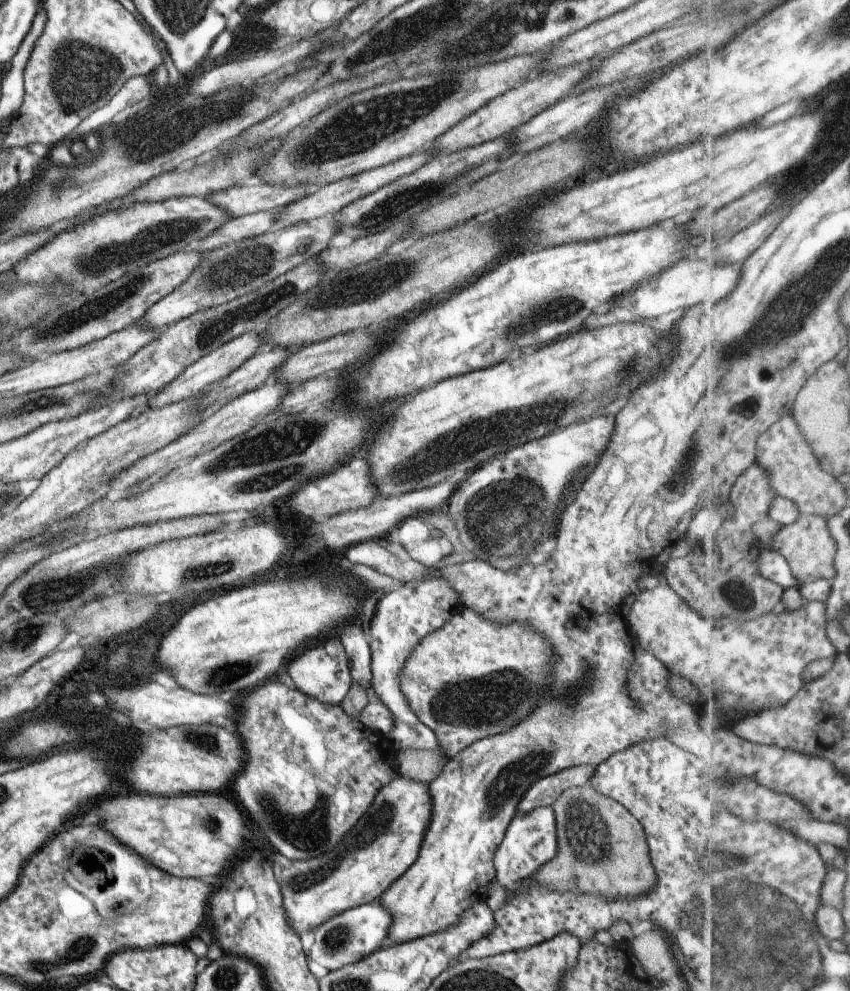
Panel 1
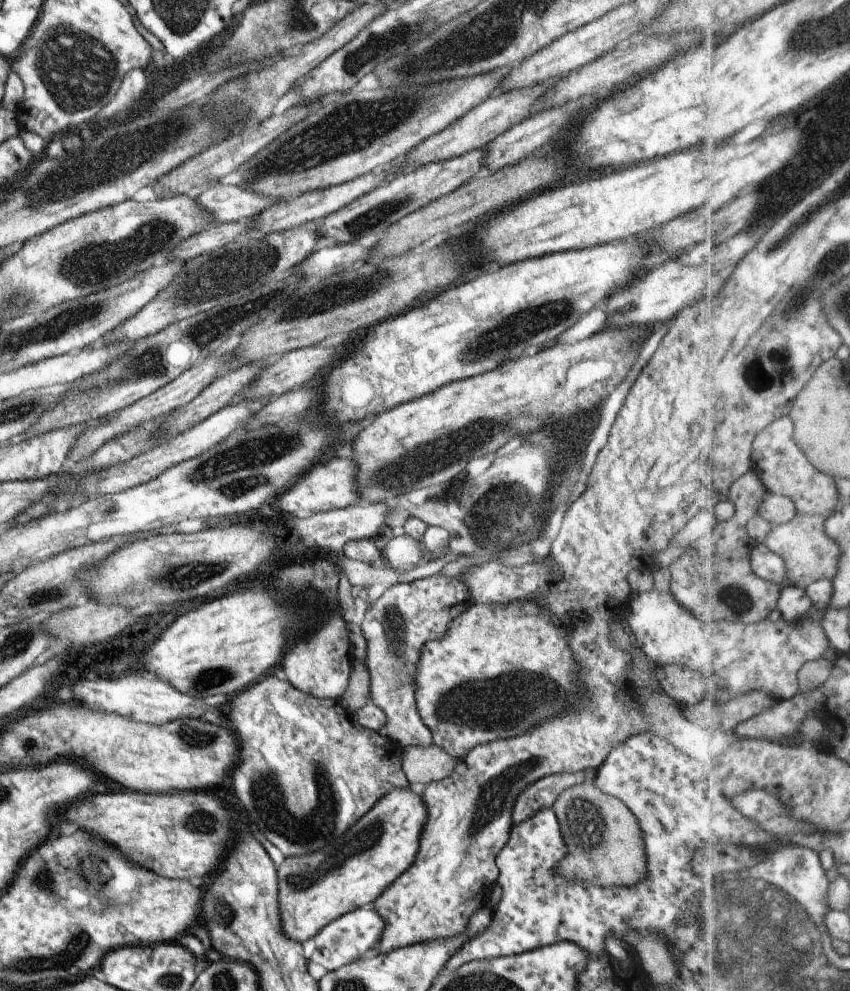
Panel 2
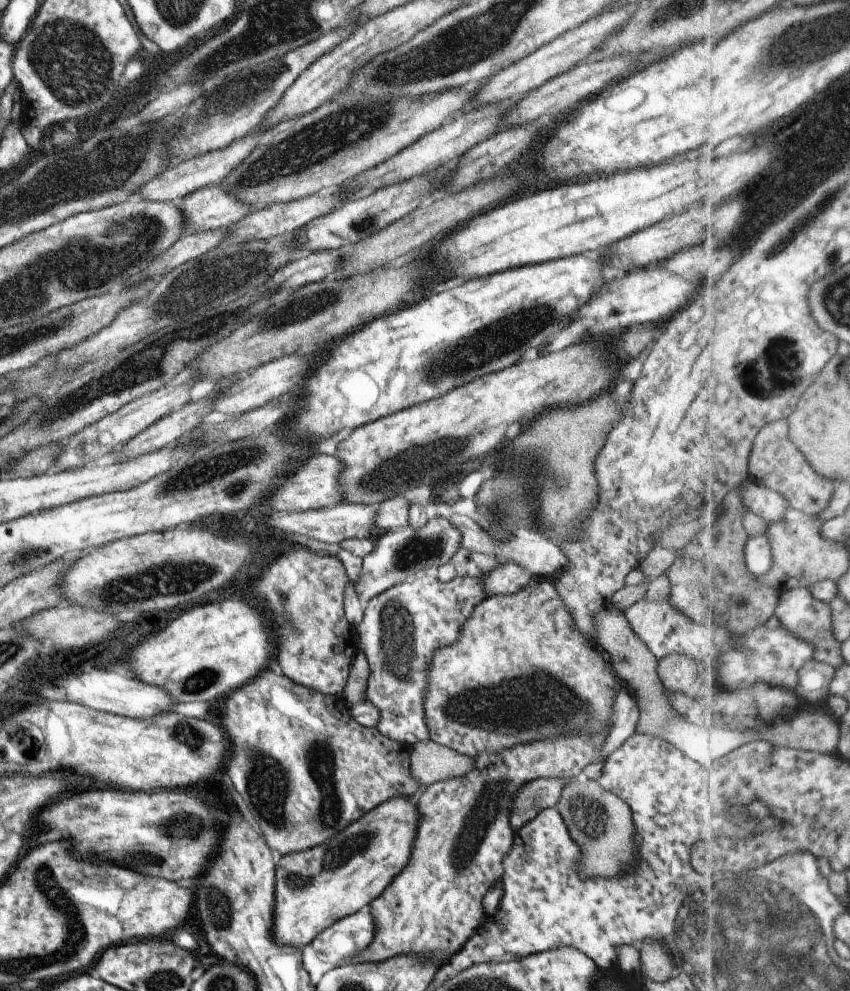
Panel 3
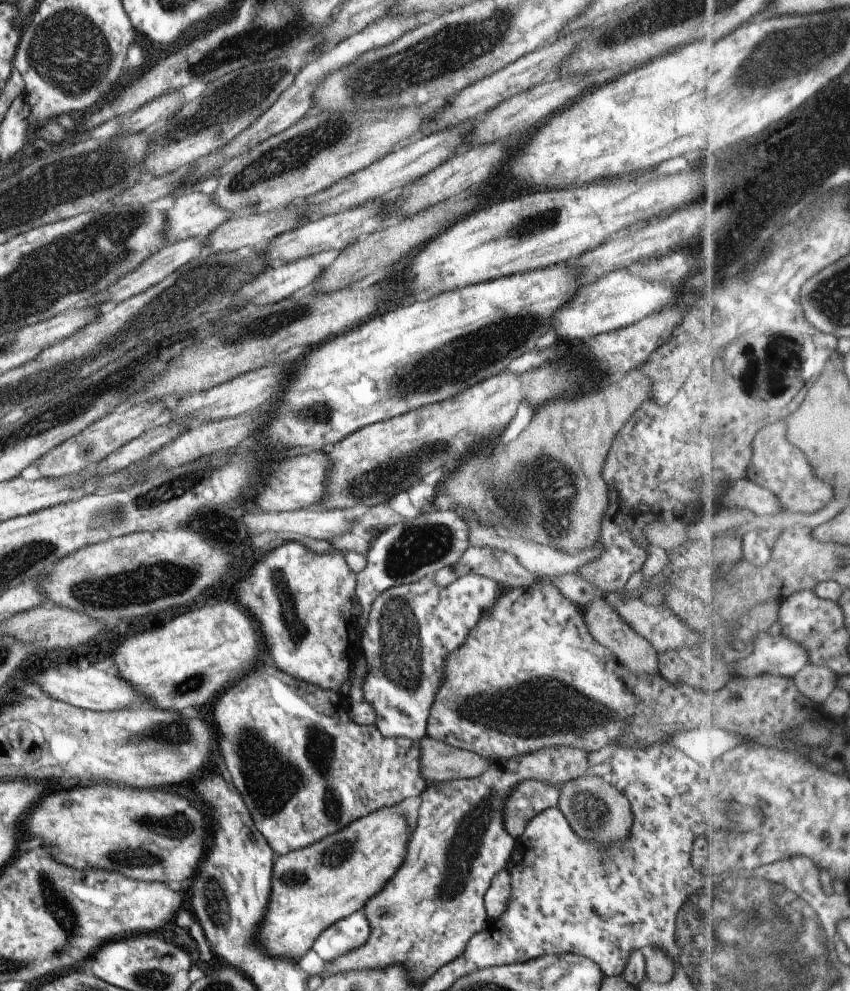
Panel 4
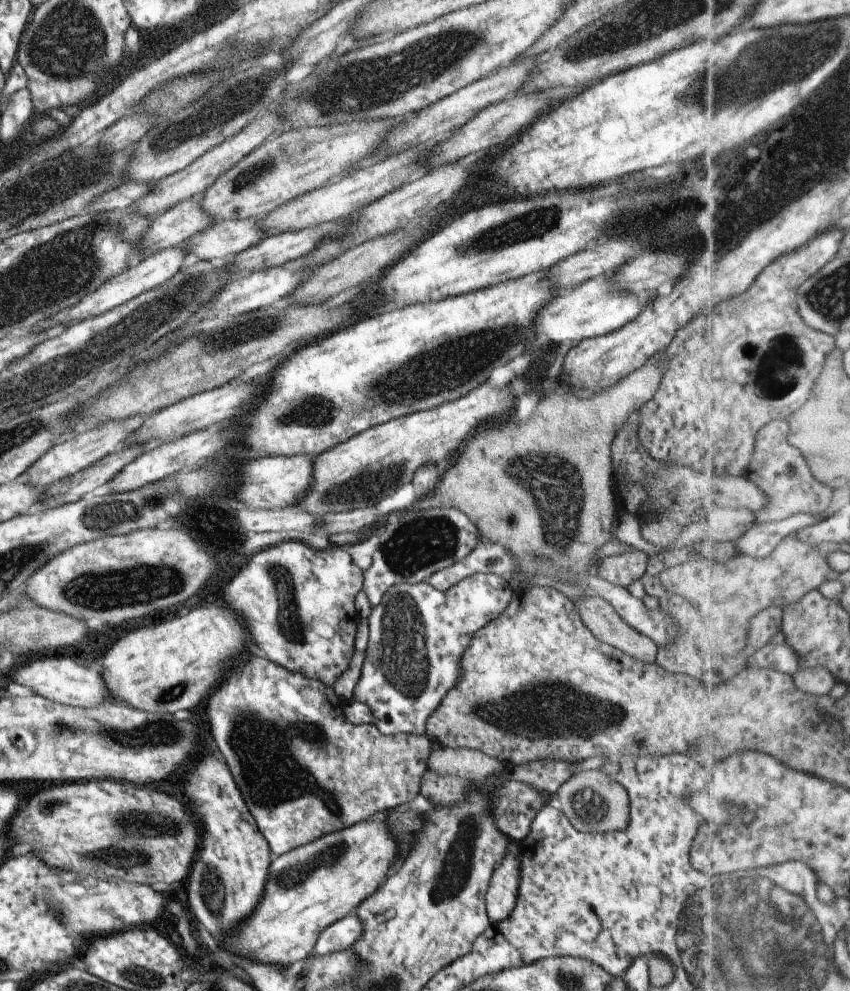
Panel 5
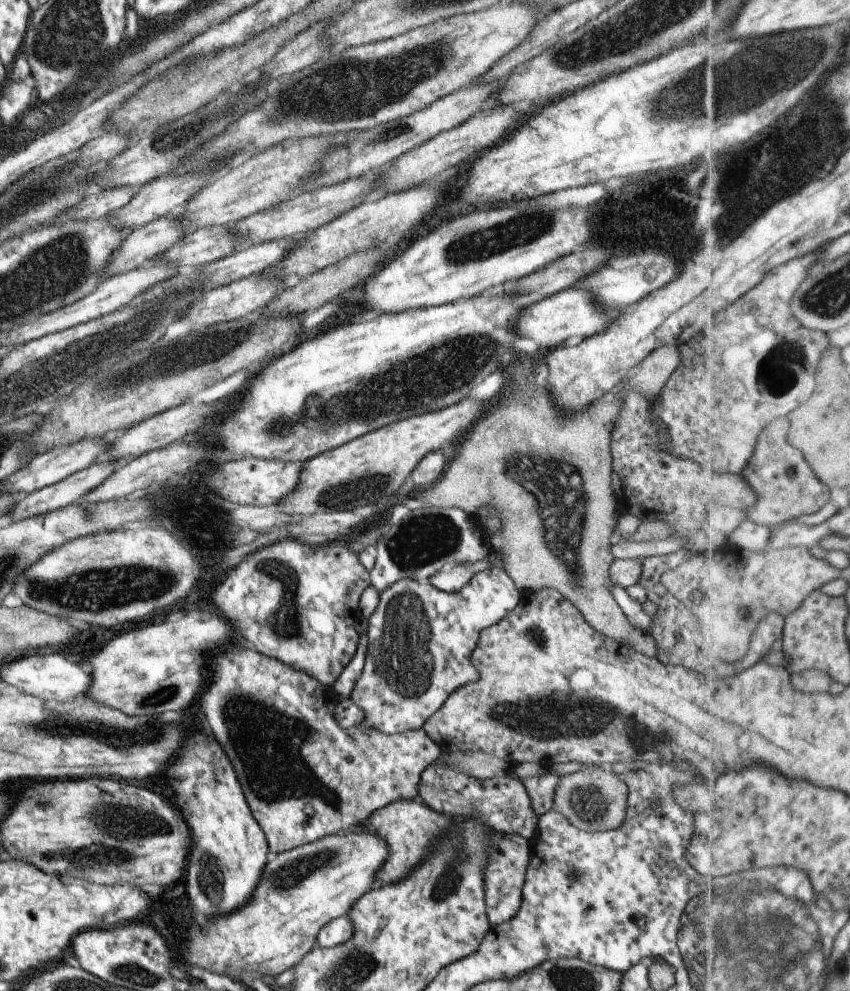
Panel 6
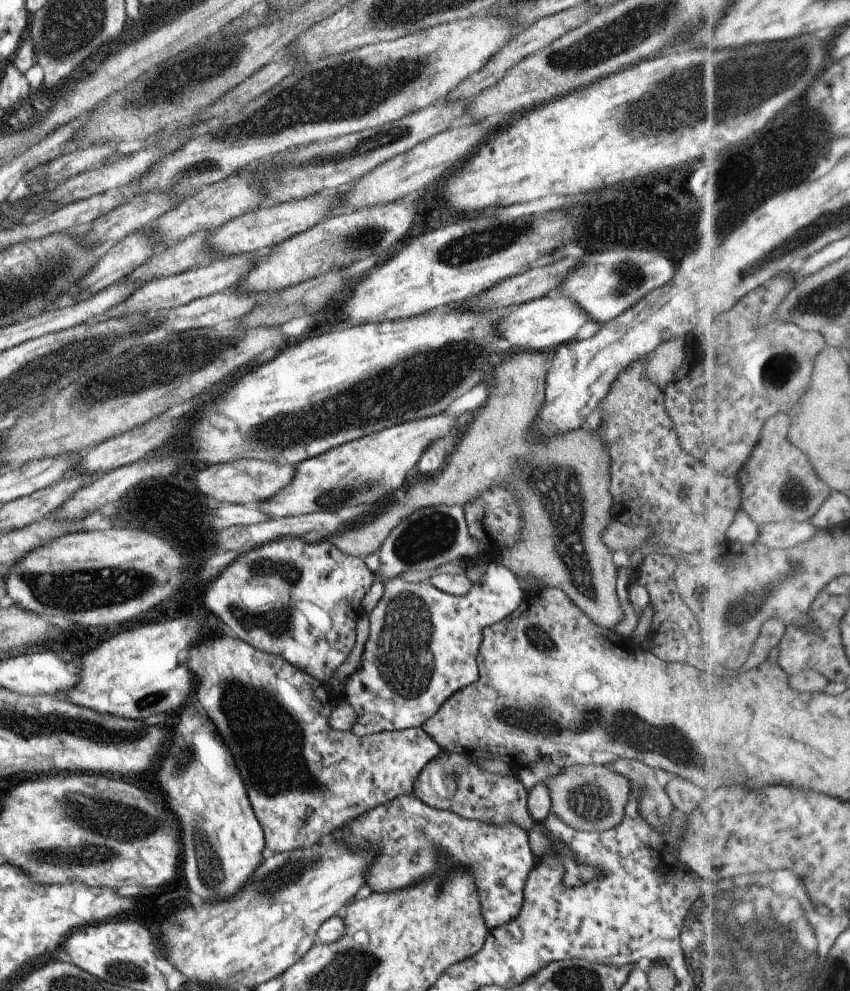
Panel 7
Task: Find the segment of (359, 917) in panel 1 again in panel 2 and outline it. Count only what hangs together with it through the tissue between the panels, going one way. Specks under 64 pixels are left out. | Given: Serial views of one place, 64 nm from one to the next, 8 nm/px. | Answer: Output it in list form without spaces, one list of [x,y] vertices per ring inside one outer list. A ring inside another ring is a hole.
[[[372,903],[360,906],[357,910],[339,916],[337,920],[327,924],[313,936],[315,947],[310,960],[321,964],[327,971],[332,971],[347,963],[362,959],[370,955],[375,944],[378,944],[381,930],[383,930],[383,918],[373,910]]]

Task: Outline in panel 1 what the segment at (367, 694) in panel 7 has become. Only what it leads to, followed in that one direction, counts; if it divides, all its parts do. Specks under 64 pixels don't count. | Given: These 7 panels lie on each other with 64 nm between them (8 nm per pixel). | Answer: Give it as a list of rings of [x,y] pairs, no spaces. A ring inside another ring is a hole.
[[[423,578],[423,580],[411,580],[407,583],[402,583],[402,586],[388,593],[383,593],[381,598],[377,600],[373,614],[368,620],[364,636],[361,631],[361,626],[349,626],[345,624],[340,629],[341,646],[347,658],[347,666],[349,666],[349,676],[353,684],[359,684],[363,690],[370,692],[370,696],[375,700],[381,701],[381,704],[391,712],[393,716],[393,728],[387,732],[386,737],[396,749],[413,749],[413,750],[436,750],[438,744],[435,734],[430,728],[427,728],[419,718],[413,714],[405,696],[399,690],[399,672],[407,660],[407,656],[411,654],[411,650],[415,648],[415,644],[425,638],[427,634],[439,630],[445,621],[454,613],[458,613],[463,609],[463,604],[459,600],[459,596],[455,594],[455,590],[441,578]]]

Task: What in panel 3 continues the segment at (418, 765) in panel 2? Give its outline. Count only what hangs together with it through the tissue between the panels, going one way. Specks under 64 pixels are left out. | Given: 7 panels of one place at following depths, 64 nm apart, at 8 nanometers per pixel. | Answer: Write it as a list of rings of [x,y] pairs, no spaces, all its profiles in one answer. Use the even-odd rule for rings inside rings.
[[[428,739],[410,747],[409,772],[417,784],[431,783],[463,776],[473,768],[473,757],[459,754],[447,746]]]

